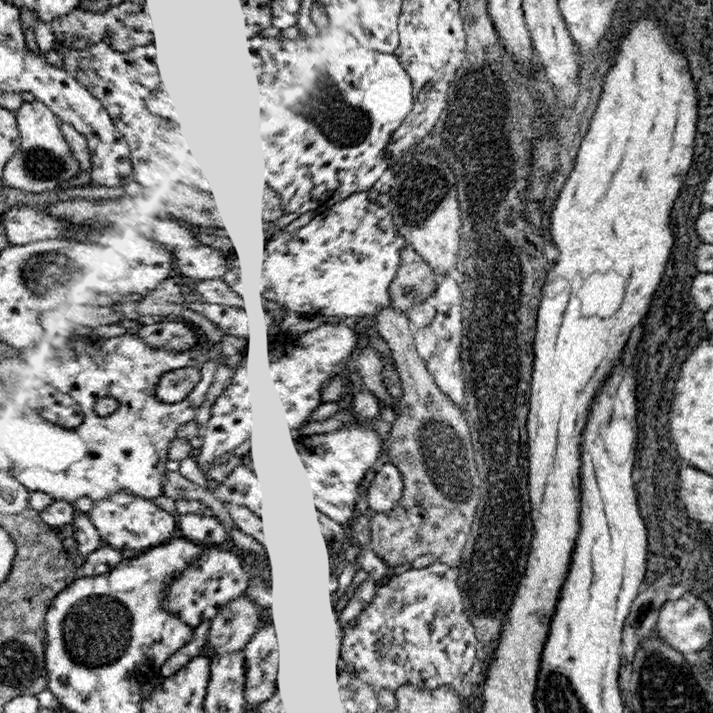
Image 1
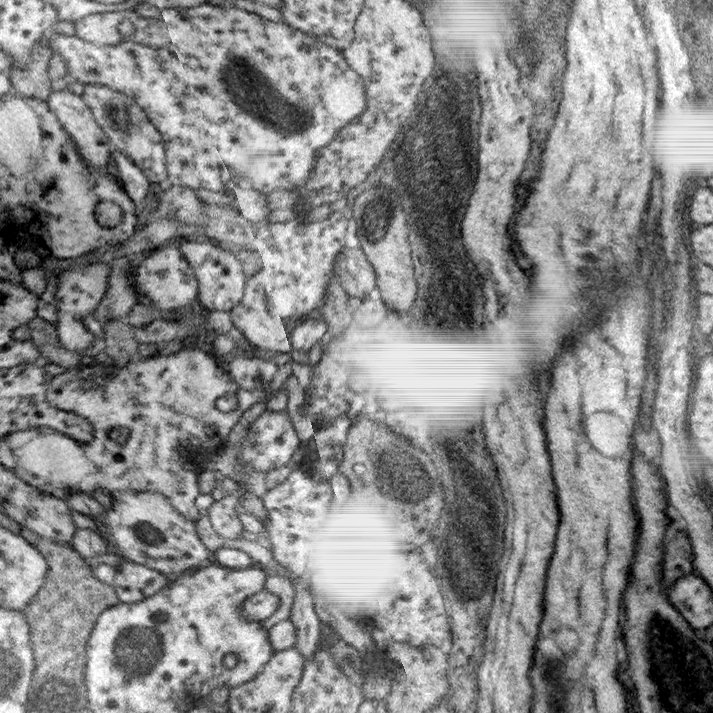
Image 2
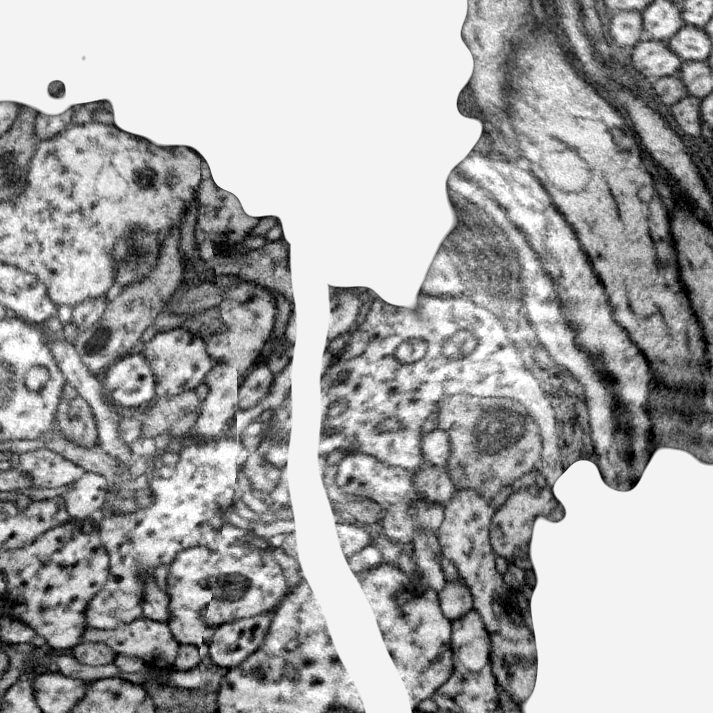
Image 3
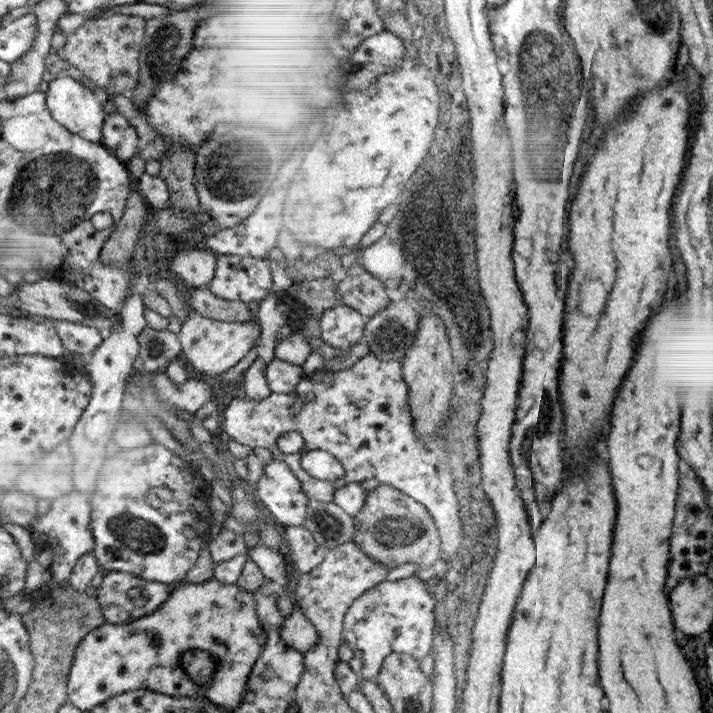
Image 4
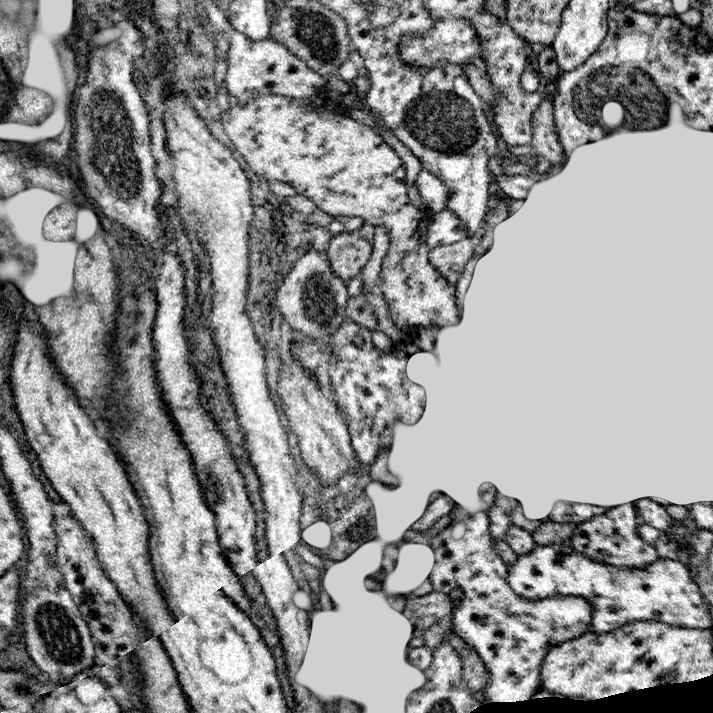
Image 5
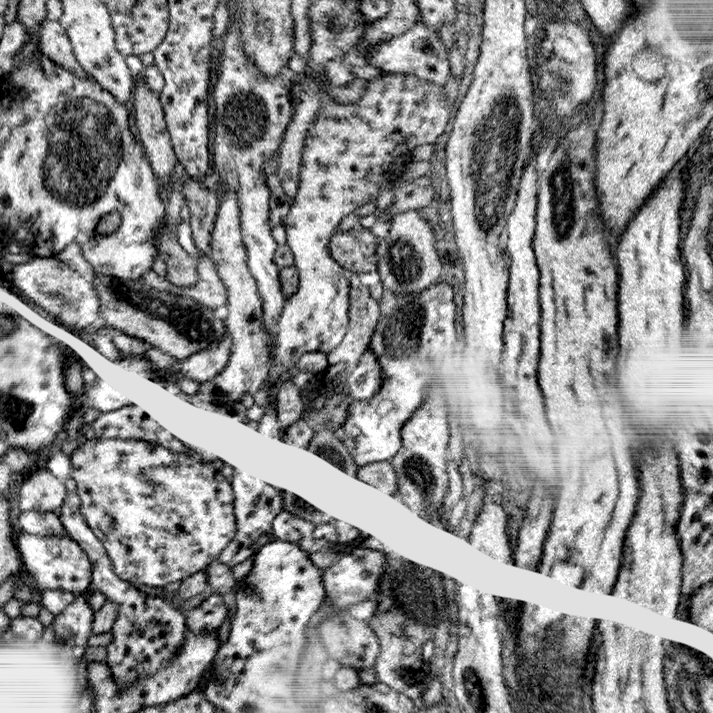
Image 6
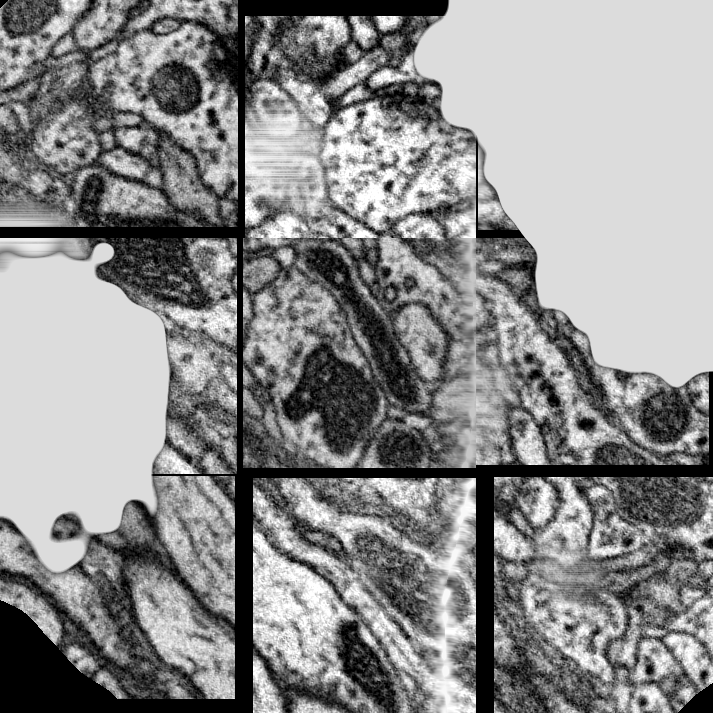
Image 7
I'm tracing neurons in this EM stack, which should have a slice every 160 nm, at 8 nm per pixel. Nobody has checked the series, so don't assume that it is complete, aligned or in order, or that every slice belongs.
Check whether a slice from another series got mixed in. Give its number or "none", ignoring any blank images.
none

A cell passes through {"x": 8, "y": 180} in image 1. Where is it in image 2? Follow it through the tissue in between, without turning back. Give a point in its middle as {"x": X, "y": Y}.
{"x": 90, "y": 138}

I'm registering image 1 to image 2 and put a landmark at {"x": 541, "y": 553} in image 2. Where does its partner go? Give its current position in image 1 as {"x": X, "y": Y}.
{"x": 553, "y": 571}

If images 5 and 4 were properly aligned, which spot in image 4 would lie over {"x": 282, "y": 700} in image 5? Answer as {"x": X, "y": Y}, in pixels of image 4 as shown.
{"x": 506, "y": 677}

